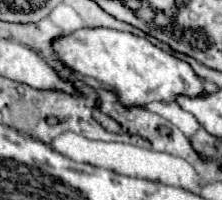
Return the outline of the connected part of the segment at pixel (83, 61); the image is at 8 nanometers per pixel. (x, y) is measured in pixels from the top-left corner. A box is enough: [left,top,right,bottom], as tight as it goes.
[51,27,205,105]

